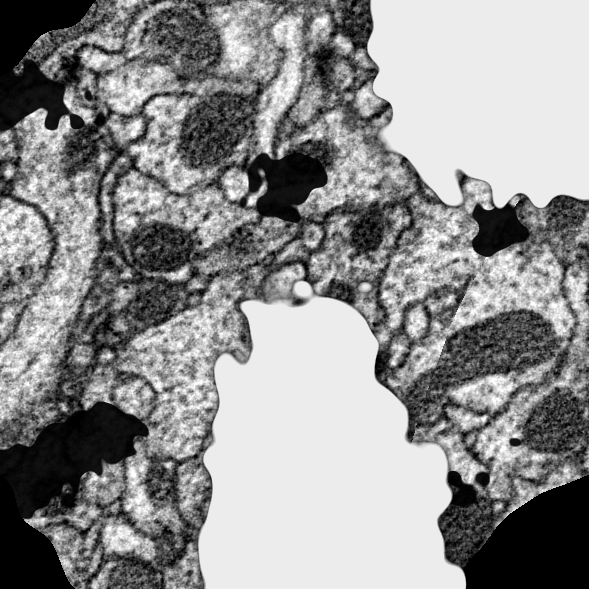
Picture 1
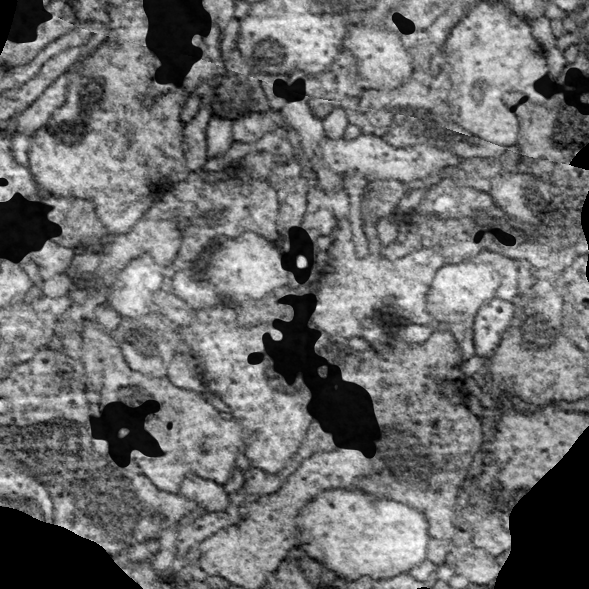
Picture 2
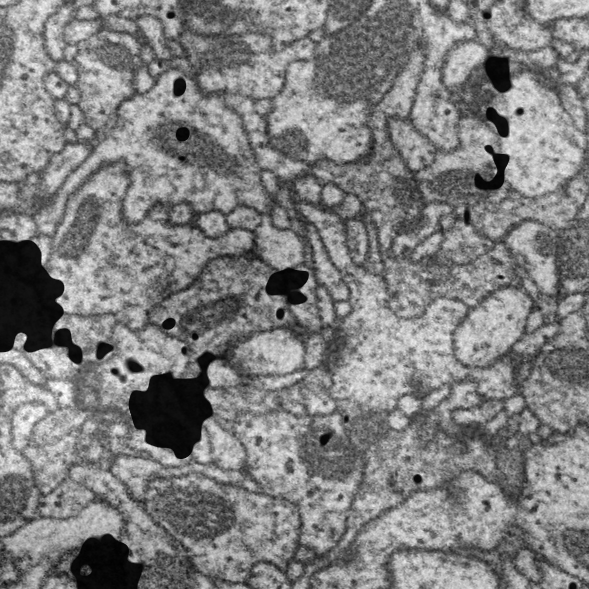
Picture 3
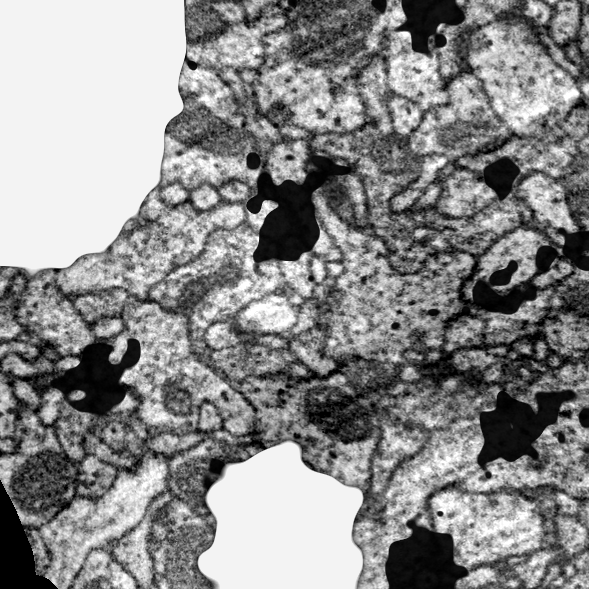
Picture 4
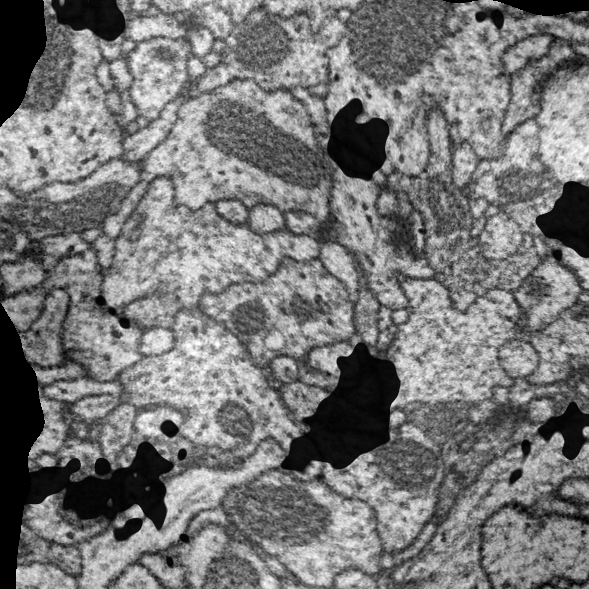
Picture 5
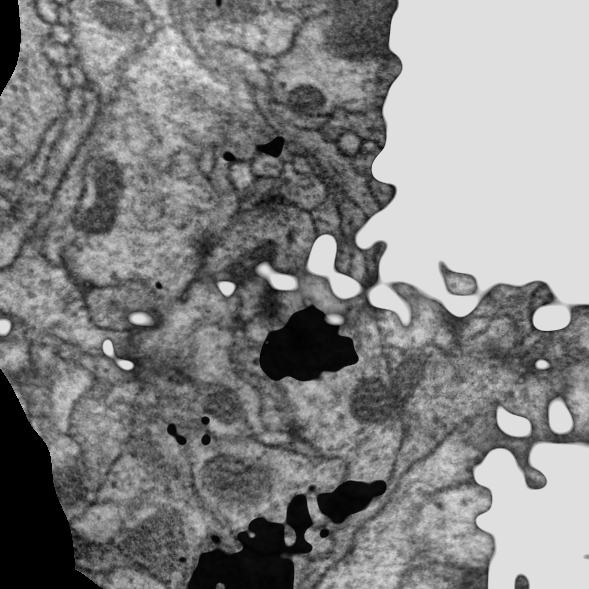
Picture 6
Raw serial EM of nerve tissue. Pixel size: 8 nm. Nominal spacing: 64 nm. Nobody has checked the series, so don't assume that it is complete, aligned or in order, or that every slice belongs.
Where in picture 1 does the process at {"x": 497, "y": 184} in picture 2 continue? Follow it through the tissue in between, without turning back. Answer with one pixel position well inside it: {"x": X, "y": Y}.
{"x": 116, "y": 538}

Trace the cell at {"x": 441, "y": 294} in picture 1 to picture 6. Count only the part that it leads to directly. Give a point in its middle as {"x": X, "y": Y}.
{"x": 206, "y": 162}

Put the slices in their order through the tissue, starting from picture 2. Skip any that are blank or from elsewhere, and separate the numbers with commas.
2, 6, 3, 4, 5, 1

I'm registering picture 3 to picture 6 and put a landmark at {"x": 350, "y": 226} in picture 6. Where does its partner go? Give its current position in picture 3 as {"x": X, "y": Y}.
{"x": 325, "y": 289}

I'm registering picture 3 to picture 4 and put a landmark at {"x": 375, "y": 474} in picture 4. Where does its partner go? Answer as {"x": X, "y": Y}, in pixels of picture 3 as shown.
{"x": 353, "y": 519}

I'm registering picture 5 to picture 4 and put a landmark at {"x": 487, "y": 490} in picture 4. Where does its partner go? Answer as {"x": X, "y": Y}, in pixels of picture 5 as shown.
{"x": 537, "y": 517}

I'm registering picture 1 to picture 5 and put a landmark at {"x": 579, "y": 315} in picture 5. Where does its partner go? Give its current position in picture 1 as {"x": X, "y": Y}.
{"x": 110, "y": 480}

